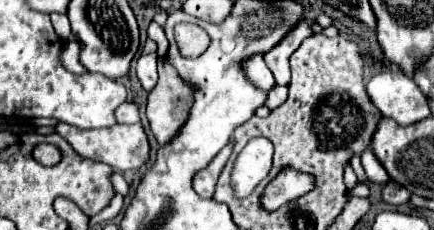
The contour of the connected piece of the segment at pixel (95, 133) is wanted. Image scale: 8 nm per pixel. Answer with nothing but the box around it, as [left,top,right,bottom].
[54,123,150,171]

